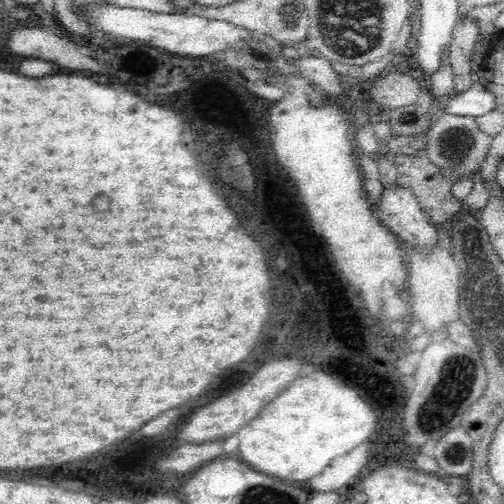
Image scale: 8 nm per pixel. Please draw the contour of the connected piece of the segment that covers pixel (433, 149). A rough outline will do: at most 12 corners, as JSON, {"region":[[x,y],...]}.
{"region":[[446,113],[424,151],[446,180],[479,170],[494,137],[475,116]]}

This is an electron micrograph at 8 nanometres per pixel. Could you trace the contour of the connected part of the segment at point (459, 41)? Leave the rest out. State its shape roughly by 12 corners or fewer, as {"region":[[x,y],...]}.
{"region":[[456,19],[449,63],[454,95],[472,86],[470,51],[478,28]]}

